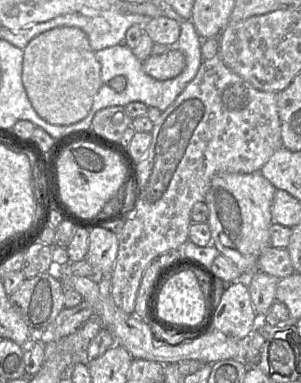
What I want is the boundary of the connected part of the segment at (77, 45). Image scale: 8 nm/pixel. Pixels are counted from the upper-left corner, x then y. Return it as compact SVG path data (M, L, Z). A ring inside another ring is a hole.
M57 27L33 38L23 50L22 82L35 112L49 124L68 126L83 120L101 86L101 66L87 35L77 27Z

